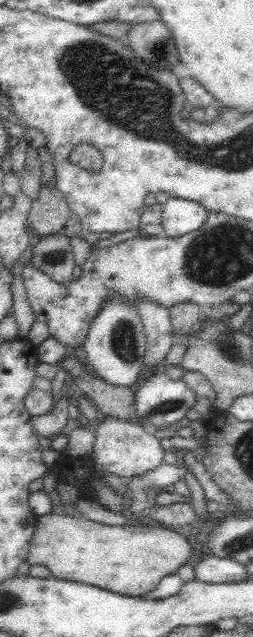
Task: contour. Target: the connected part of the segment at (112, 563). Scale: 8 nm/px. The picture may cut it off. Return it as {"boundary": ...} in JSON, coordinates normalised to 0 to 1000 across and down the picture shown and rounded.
{"boundary":[[[221,801],[150,810],[103,879],[111,887],[186,890],[198,901],[237,911],[320,914],[458,932],[553,937],[609,926],[648,904],[696,901],[719,885],[739,885],[751,873],[759,873],[751,852],[700,832],[593,827],[561,824],[557,818],[530,819],[518,826],[419,824],[344,813],[300,813]]]}

